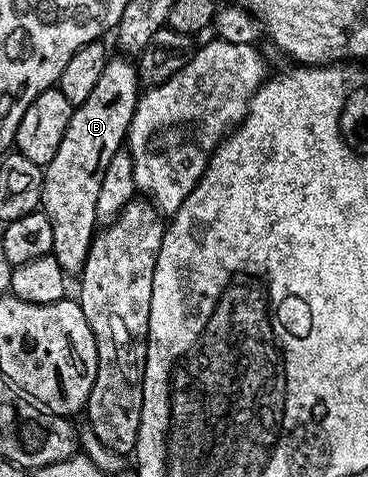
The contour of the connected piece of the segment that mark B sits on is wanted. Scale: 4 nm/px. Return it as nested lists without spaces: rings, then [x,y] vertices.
[[[109,57],[106,68],[102,68],[98,88],[90,92],[90,96],[81,106],[73,109],[70,124],[66,124],[66,136],[62,136],[62,144],[58,144],[54,160],[50,160],[50,164],[43,167],[44,187],[40,205],[42,213],[50,220],[50,229],[54,232],[51,254],[58,260],[58,264],[62,264],[64,273],[68,276],[79,275],[86,264],[92,239],[98,233],[98,192],[102,189],[102,176],[106,176],[106,167],[109,166],[110,160],[114,160],[114,156],[125,145],[128,125],[136,111],[136,100],[142,93],[142,83],[135,65],[127,57],[119,57]]]

